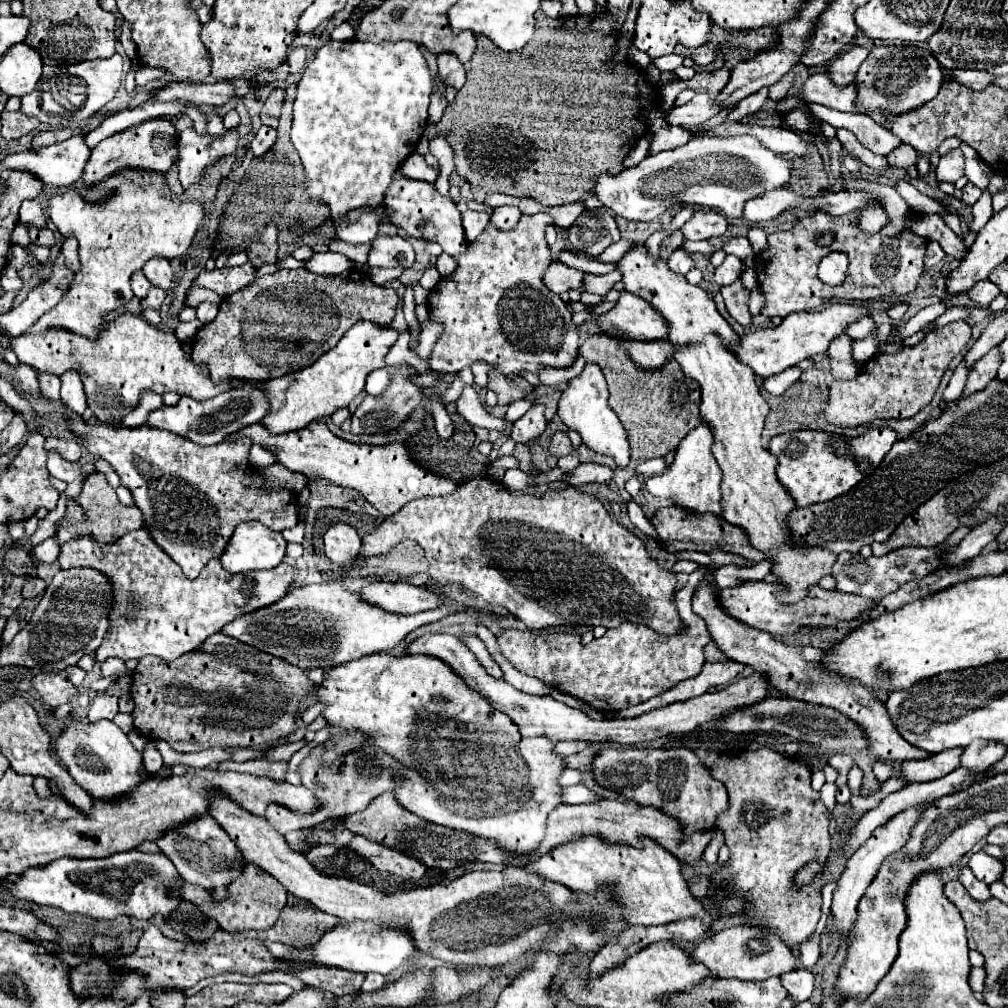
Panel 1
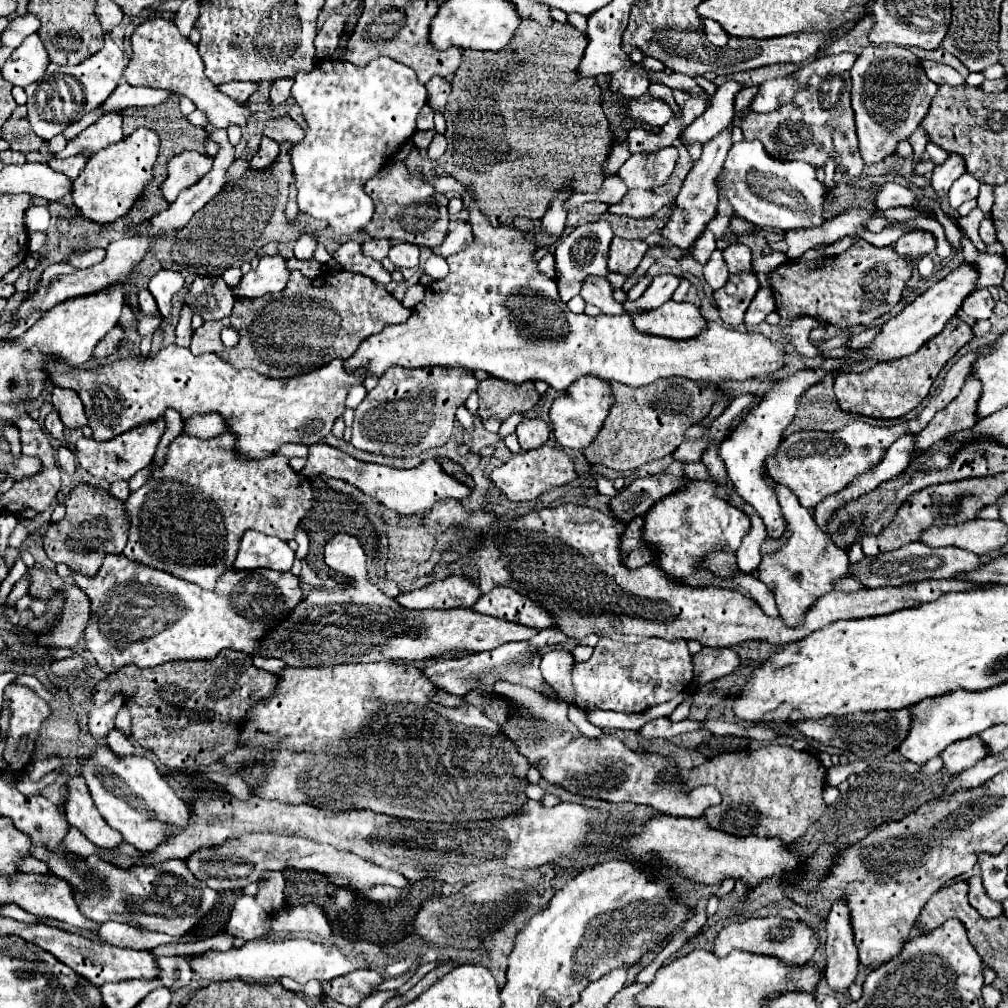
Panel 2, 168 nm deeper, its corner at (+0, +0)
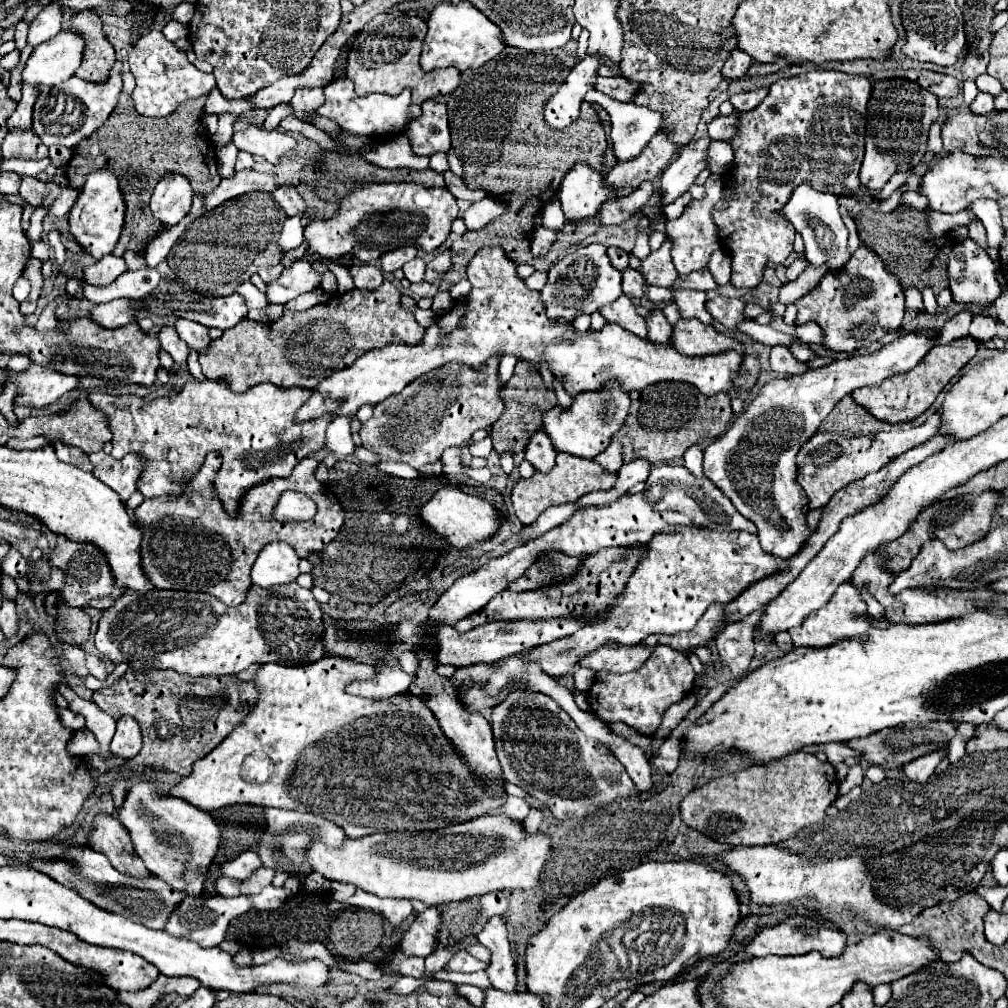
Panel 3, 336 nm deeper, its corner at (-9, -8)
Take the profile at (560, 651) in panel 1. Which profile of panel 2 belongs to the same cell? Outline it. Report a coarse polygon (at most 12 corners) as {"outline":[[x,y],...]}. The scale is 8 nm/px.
{"outline":[[600,638],[576,706],[642,714],[690,686],[686,640]]}

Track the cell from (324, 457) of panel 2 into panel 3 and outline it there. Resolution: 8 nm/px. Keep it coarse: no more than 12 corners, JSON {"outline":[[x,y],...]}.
{"outline":[[453,484],[419,516],[459,550],[491,538],[497,508]]}

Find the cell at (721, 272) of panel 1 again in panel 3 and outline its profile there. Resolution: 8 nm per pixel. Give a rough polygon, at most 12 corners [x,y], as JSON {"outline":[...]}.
{"outline":[[723,248],[711,256],[709,272],[717,286],[731,280],[731,258]]}

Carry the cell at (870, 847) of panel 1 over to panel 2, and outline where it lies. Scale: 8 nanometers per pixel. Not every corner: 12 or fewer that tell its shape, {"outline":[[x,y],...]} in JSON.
{"outline":[[846,902],[826,918],[826,982],[846,994],[860,966]]}

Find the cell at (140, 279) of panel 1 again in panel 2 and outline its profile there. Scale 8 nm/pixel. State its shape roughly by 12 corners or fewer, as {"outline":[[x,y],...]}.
{"outline":[[138,292],[138,306],[146,316],[160,316],[154,296]]}

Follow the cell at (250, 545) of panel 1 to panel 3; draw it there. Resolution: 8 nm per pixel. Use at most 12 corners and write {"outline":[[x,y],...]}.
{"outline":[[283,542],[263,546],[251,580],[261,588],[299,576],[299,556]]}

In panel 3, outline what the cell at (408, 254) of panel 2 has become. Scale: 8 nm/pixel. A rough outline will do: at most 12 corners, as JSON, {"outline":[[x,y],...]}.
{"outline":[[413,258],[401,270],[409,282],[421,282],[427,264]]}

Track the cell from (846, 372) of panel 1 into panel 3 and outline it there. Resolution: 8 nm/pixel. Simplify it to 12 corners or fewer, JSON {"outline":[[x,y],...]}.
{"outline":[[815,322],[797,326],[796,336],[807,344],[820,344],[822,329]]}

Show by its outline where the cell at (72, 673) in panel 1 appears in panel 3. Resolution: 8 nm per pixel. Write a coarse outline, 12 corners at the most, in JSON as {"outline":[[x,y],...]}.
{"outline":[[87,656],[85,666],[97,680],[109,674],[107,664],[97,656]]}

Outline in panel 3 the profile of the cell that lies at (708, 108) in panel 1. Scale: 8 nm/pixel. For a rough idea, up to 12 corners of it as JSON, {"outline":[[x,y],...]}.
{"outline":[[597,90],[587,102],[611,116],[617,160],[635,158],[661,130],[663,114]]}

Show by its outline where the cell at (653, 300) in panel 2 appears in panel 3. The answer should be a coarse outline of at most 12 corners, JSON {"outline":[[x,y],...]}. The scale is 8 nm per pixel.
{"outline":[[661,308],[645,316],[649,338],[669,344],[671,326],[667,326]]}

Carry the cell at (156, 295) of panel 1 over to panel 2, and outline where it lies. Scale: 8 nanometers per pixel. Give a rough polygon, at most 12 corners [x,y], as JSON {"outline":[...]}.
{"outline":[[134,296],[130,298],[134,310],[138,310],[138,334],[152,338],[160,320],[154,322],[152,316],[142,314]]}

